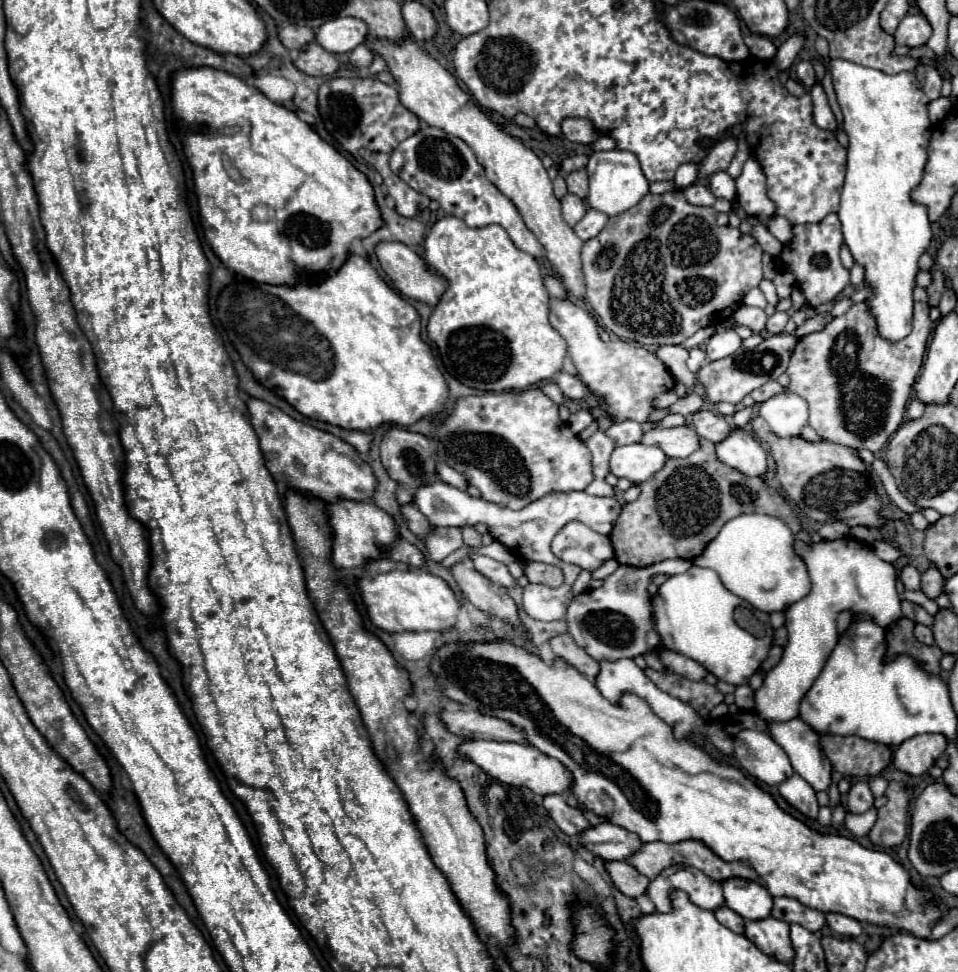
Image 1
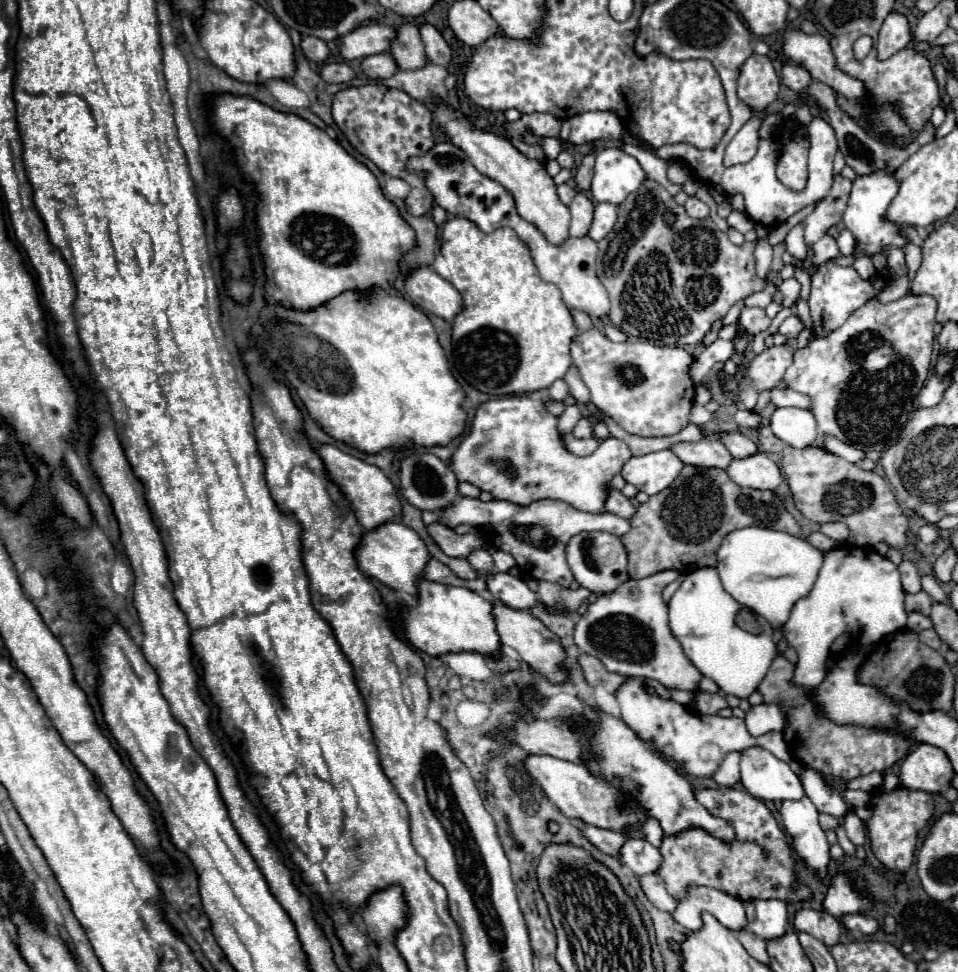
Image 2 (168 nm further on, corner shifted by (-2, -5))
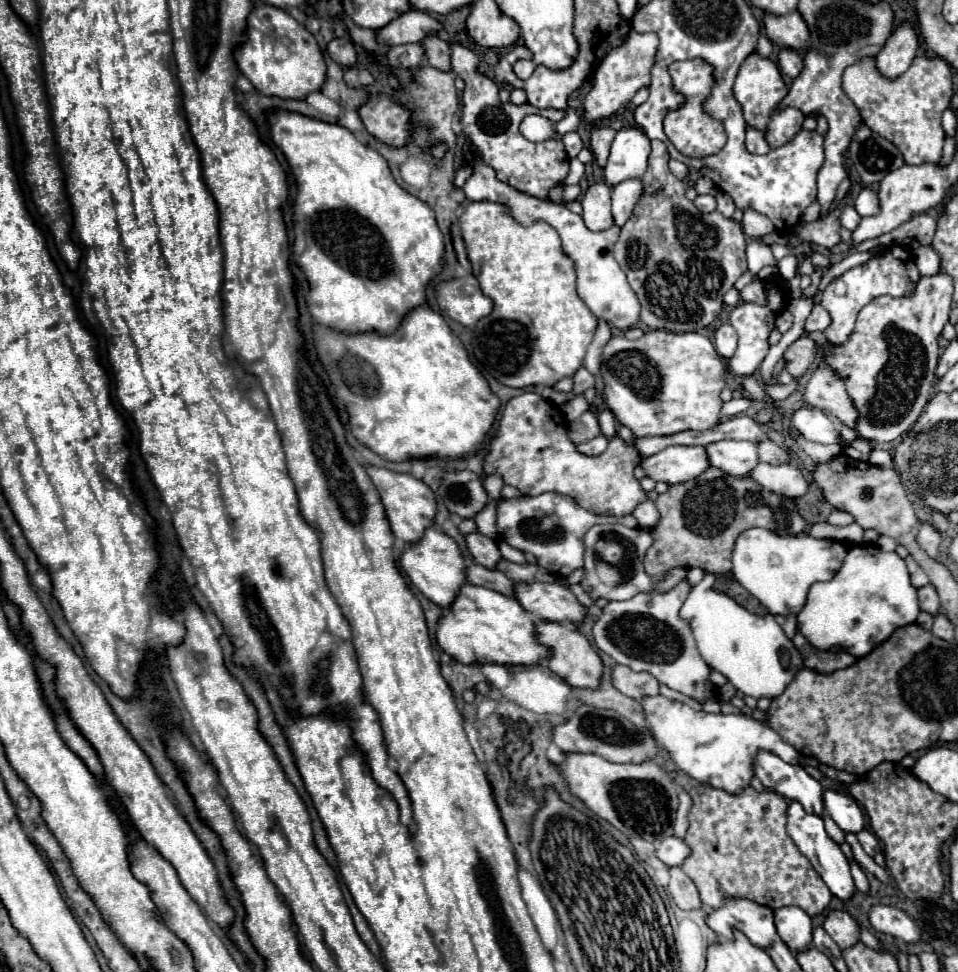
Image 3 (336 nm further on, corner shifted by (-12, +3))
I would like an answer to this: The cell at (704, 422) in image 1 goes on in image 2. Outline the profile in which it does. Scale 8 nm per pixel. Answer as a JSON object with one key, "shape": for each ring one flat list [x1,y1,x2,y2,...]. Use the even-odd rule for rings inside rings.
{"shape":[[718,432,716,438,728,448,734,458,746,458,758,450,758,446,742,432]]}

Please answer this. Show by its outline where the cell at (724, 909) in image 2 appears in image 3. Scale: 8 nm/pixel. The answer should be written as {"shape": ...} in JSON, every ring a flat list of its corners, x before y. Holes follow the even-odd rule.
{"shape":[[746,898,726,900,722,908,708,914,706,922,722,940,734,940,732,932,740,930,754,946,764,950,778,938,774,910]]}

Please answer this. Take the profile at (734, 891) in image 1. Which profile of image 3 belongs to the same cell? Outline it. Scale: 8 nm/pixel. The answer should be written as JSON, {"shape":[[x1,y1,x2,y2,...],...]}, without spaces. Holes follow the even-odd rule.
{"shape":[[786,906,776,910,774,918,778,936,792,952,802,952,812,946,812,920,804,910]]}

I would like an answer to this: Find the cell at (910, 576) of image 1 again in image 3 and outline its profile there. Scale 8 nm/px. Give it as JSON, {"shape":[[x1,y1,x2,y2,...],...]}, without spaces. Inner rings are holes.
{"shape":[[912,556,906,558,906,566,908,566,908,572,910,572,910,578,912,578,912,586,914,588,922,588,922,586,926,586,930,582,928,576,926,576,926,572,916,564,916,560]]}

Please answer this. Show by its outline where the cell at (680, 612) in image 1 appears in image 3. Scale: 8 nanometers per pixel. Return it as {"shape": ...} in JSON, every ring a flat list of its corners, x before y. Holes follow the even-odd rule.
{"shape":[[706,574,704,580,690,590,688,600,684,602,680,614,690,622,690,628,696,638,696,646,704,662,724,674,740,692,752,698,774,698,780,696,796,672,802,668,802,658,794,648,792,640,786,638,784,630,776,624,774,616,768,614,768,620,756,616,736,604,730,596,716,592,712,586,716,582,714,574],[780,652,790,652,790,666,784,668,780,662]]}

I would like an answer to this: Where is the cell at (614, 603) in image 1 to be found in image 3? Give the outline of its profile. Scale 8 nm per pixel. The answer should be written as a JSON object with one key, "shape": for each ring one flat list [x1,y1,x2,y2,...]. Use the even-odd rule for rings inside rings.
{"shape":[[684,580,668,594,636,594,626,602,610,602,594,624,596,646,612,656,618,664,634,672,650,672,660,684,698,700,700,704,716,698,716,688,710,680,710,666,702,660,688,620,680,618,680,608,690,594,690,584]]}

